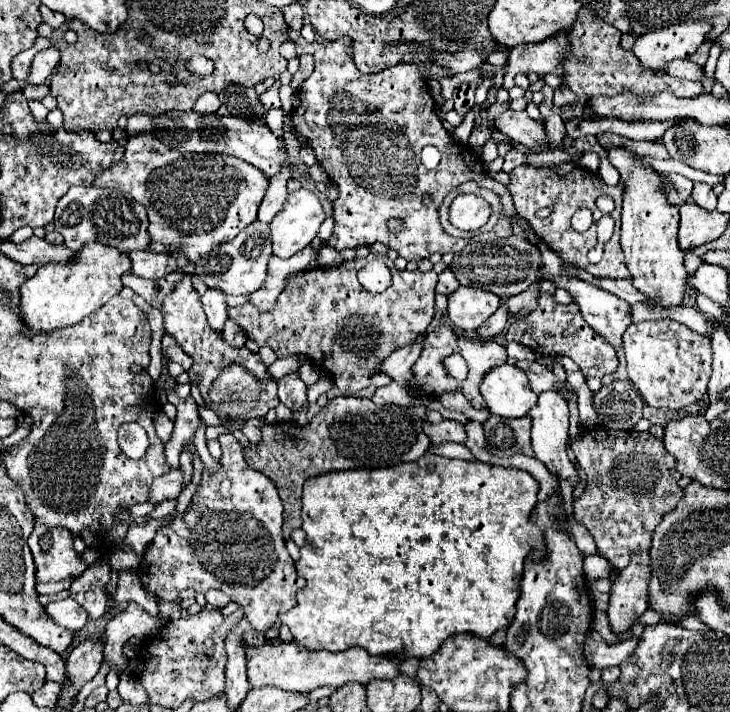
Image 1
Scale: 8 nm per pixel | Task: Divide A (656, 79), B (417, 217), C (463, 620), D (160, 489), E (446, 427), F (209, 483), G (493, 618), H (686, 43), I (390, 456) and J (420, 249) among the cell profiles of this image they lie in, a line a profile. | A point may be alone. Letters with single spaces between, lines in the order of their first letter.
A
B J
C G
D
E
F
H
I

